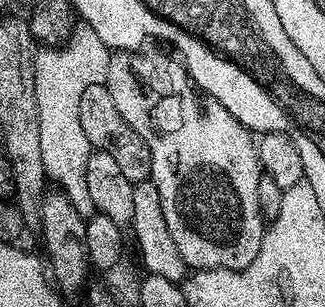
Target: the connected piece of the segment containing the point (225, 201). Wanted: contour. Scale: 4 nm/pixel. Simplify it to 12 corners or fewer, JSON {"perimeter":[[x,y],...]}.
{"perimeter":[[112,53],[105,85],[151,153],[192,271],[263,243],[256,139],[182,61]]}

